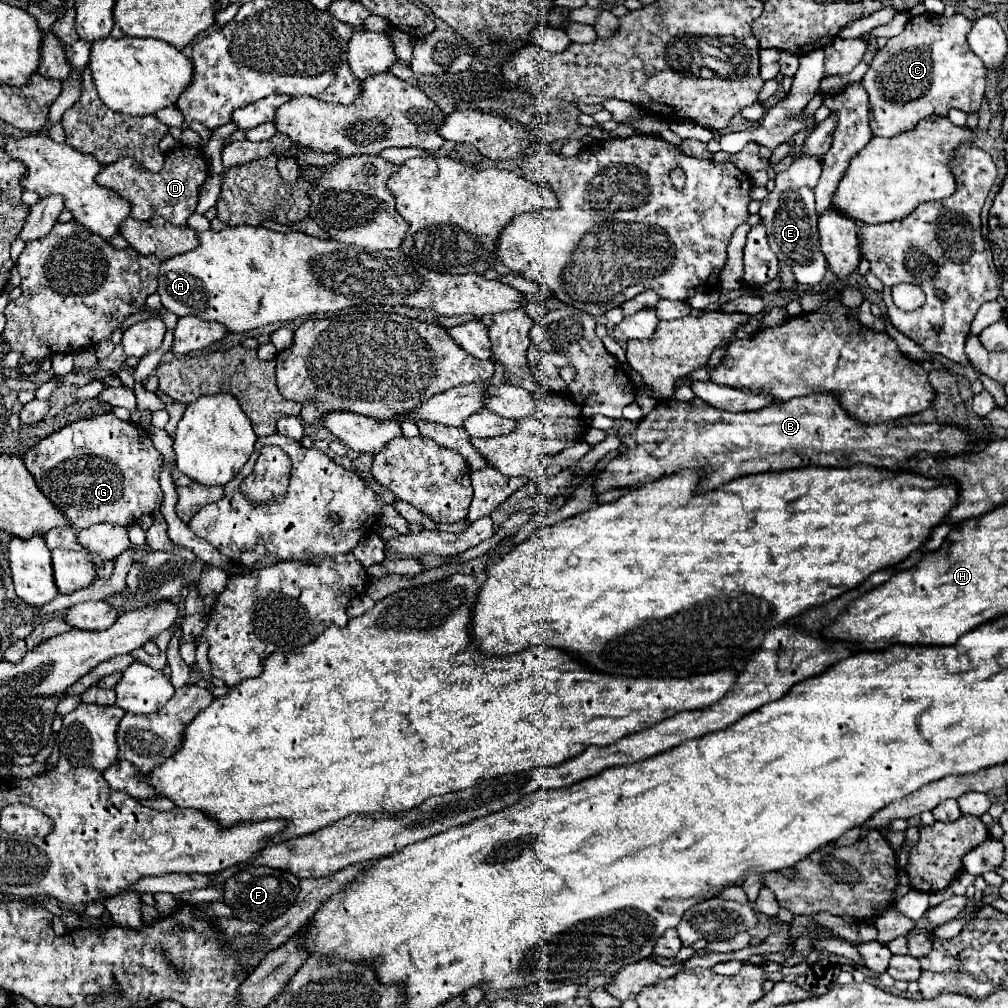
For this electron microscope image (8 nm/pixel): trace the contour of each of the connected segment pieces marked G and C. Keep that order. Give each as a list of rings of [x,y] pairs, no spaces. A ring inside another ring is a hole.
[[[100,414],[64,426],[62,430],[40,440],[34,448],[26,450],[24,464],[34,476],[40,492],[48,500],[52,500],[58,510],[64,512],[64,516],[76,530],[100,522],[130,526],[138,522],[144,514],[152,514],[162,504],[162,490],[158,484],[158,474],[162,466],[160,452],[154,448],[150,436],[144,430],[140,430],[132,422],[118,420],[114,414]]]
[[[920,14],[908,20],[902,34],[890,38],[884,48],[874,56],[866,76],[862,78],[862,86],[870,96],[872,106],[872,134],[874,136],[896,136],[900,132],[912,130],[914,124],[928,116],[948,116],[950,108],[958,108],[966,114],[978,112],[984,98],[987,69],[982,61],[972,52],[966,41],[972,21],[962,14],[952,18],[936,16],[936,14]]]

